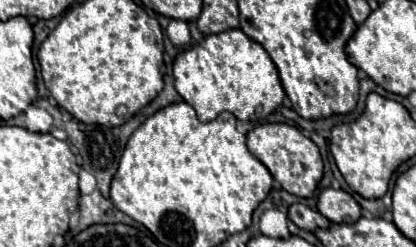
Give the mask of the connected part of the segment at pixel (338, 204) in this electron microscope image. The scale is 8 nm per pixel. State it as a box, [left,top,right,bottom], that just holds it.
[318,188,362,224]

